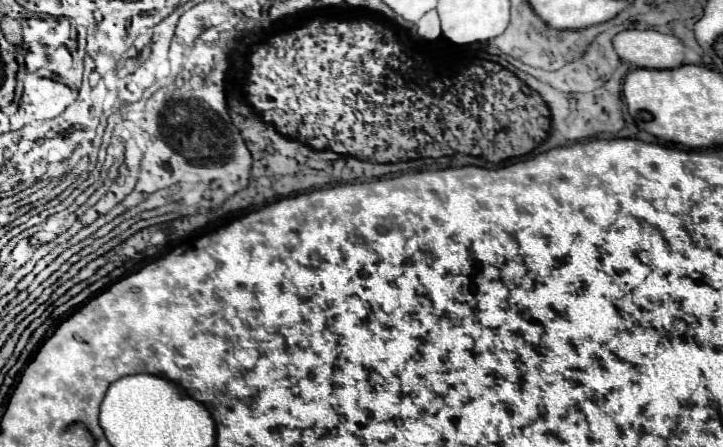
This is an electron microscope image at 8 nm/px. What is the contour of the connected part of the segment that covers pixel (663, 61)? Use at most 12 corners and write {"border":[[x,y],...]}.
{"border":[[623,30],[613,48],[637,68],[683,64],[681,40],[655,30]]}

